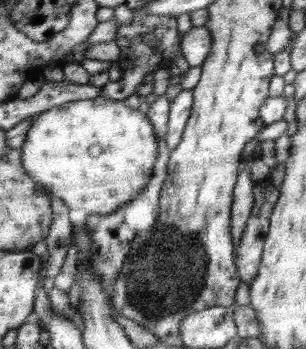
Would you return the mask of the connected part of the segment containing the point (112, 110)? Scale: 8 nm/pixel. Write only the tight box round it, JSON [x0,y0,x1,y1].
[19,95,159,226]

